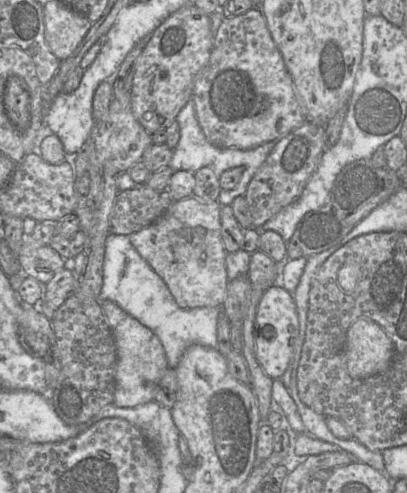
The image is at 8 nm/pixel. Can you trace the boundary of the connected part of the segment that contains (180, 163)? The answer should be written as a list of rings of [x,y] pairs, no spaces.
[[[192,98],[181,109],[176,117],[176,121],[180,127],[180,139],[178,145],[173,150],[173,155],[168,165],[174,172],[179,170],[186,170],[195,173],[199,169],[208,166],[212,168],[217,175],[220,176],[224,171],[231,168],[239,166],[244,168],[242,177],[235,188],[229,190],[221,189],[218,202],[222,206],[231,205],[237,196],[244,196],[253,176],[265,162],[276,143],[276,141],[270,141],[251,149],[226,148],[213,145],[207,140],[203,130],[198,123],[195,103]]]

